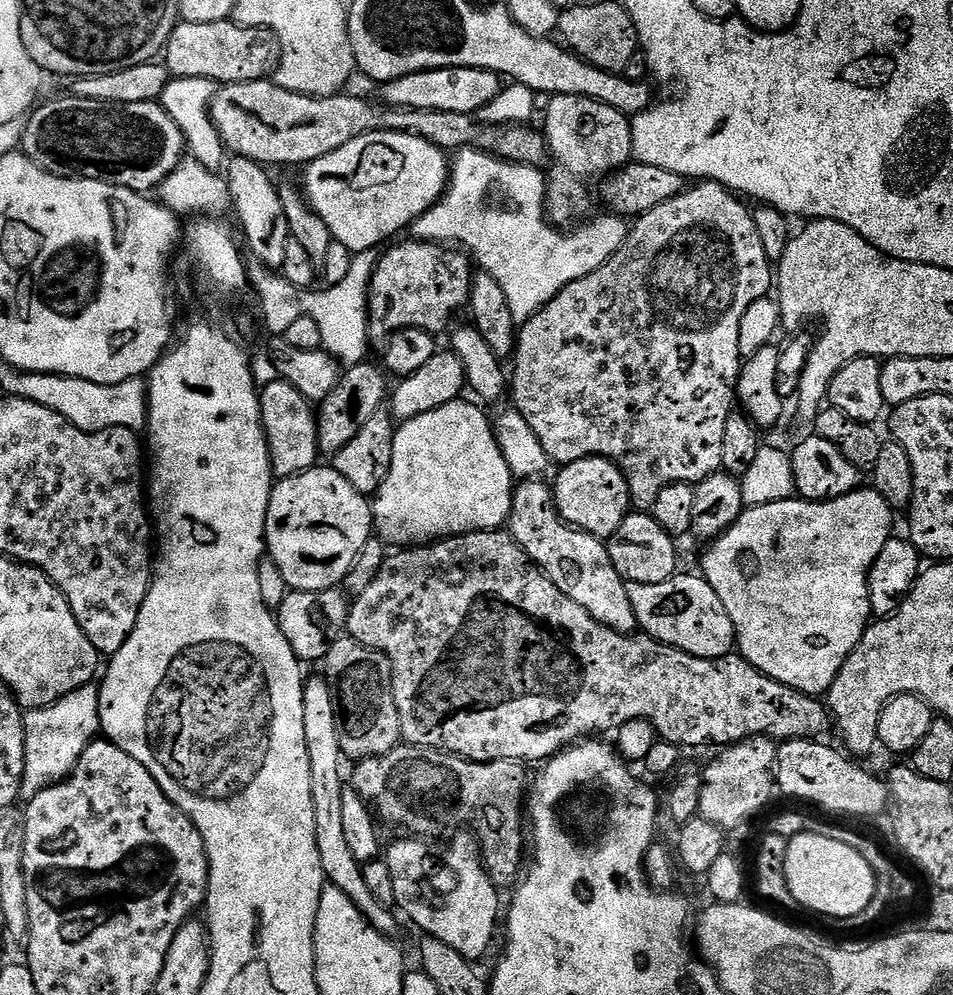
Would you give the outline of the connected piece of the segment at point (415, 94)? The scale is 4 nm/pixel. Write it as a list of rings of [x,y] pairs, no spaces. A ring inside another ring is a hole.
[[[443,68],[391,80],[383,85],[382,91],[383,103],[389,108],[454,110],[458,114],[476,114],[502,91],[502,77],[498,72],[481,68]]]

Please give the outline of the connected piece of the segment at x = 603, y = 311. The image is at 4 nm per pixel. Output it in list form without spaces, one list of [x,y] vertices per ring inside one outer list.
[[[700,182],[680,196],[670,198],[670,202],[654,206],[654,210],[633,223],[636,225],[629,230],[624,245],[621,243],[606,263],[598,266],[598,270],[570,282],[570,286],[562,289],[542,311],[534,313],[526,323],[519,325],[514,357],[516,369],[510,372],[510,400],[516,411],[526,418],[530,430],[534,430],[534,438],[542,442],[542,450],[546,450],[553,465],[573,464],[587,456],[604,456],[613,460],[626,478],[631,503],[637,509],[650,510],[666,486],[695,486],[724,467],[722,438],[726,435],[726,418],[734,410],[742,371],[738,326],[742,322],[742,314],[750,310],[750,302],[765,299],[771,293],[768,291],[774,288],[773,261],[768,259],[762,238],[758,238],[755,215],[750,208],[748,212],[743,202],[739,195],[733,194],[723,184]]]

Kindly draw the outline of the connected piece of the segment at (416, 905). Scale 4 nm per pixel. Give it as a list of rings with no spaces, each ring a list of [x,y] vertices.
[[[463,835],[453,838],[448,852],[428,852],[427,846],[420,838],[400,840],[397,844],[389,846],[386,859],[390,866],[390,879],[394,881],[395,907],[401,908],[421,928],[424,936],[438,938],[446,942],[446,946],[454,946],[454,950],[458,950],[458,954],[462,954],[467,960],[480,962],[492,944],[492,935],[496,932],[496,919],[499,916],[501,919],[502,900],[500,904],[501,893],[484,868],[475,839],[471,835]]]

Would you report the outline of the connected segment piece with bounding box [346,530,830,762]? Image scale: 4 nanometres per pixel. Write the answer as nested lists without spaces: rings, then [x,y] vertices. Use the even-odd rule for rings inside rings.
[[[507,531],[465,532],[463,536],[450,536],[423,546],[408,546],[385,559],[378,570],[374,582],[362,590],[360,596],[351,601],[348,609],[347,635],[352,639],[378,650],[392,667],[392,693],[394,706],[398,706],[398,722],[401,737],[409,744],[420,748],[437,748],[440,752],[453,752],[467,760],[528,760],[545,761],[565,751],[575,740],[588,736],[591,732],[608,732],[619,730],[631,720],[649,720],[656,728],[656,735],[661,740],[680,745],[681,749],[700,748],[703,744],[720,744],[727,746],[749,740],[752,736],[766,736],[770,740],[811,740],[823,737],[823,732],[830,728],[830,713],[815,696],[794,690],[766,674],[762,674],[750,661],[739,654],[729,654],[711,660],[686,654],[668,644],[659,644],[647,634],[629,634],[616,632],[600,624],[574,598],[566,598],[558,586],[545,572],[533,564],[518,542]]]

